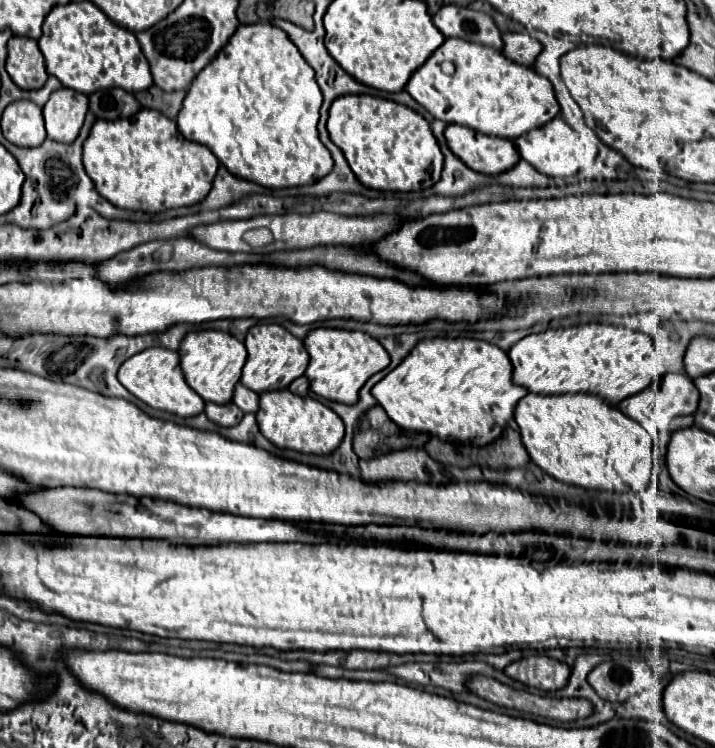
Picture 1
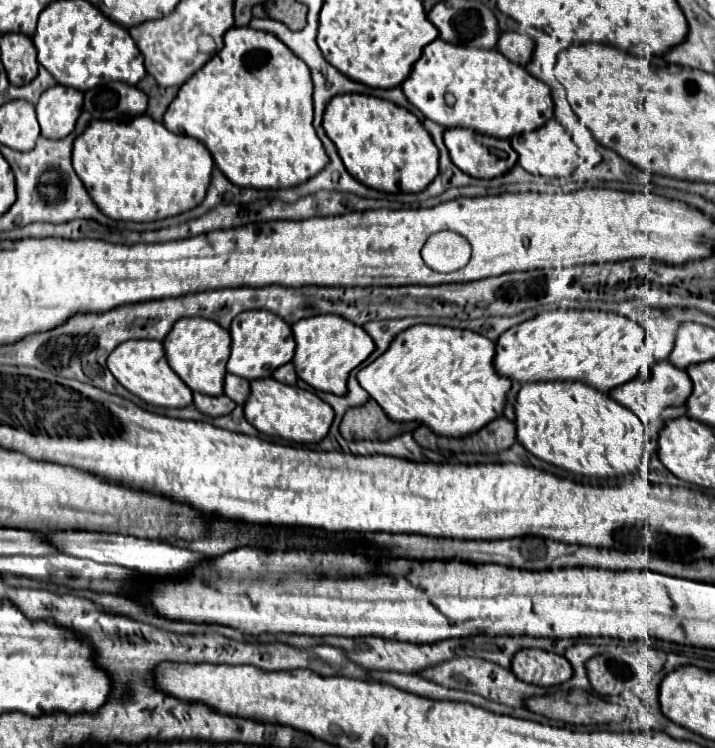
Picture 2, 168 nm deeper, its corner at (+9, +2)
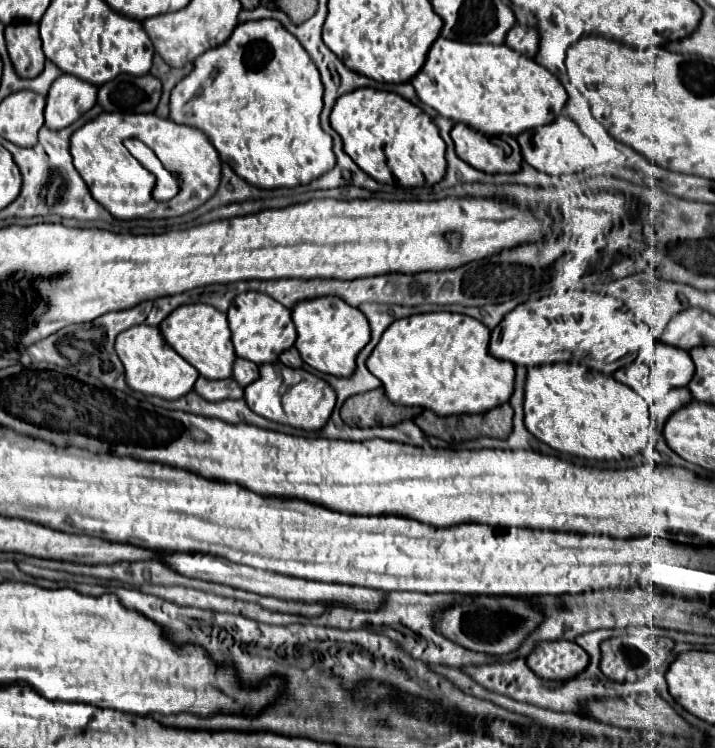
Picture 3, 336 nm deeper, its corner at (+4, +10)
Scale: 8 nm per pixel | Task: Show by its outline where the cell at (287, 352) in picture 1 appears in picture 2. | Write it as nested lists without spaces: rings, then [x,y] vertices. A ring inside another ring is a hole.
[[[248,310],[238,314],[230,326],[230,336],[232,336],[232,354],[228,360],[228,372],[246,378],[250,382],[258,378],[270,378],[274,370],[292,362],[294,358],[296,342],[292,330],[282,318],[278,318],[272,312]]]

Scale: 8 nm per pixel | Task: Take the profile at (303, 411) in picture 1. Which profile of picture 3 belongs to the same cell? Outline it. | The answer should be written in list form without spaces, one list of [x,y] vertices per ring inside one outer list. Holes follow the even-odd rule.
[[[269,362],[259,366],[259,378],[245,388],[245,402],[255,414],[267,420],[301,430],[321,430],[335,408],[335,392],[323,378],[303,368],[289,368],[281,362]]]

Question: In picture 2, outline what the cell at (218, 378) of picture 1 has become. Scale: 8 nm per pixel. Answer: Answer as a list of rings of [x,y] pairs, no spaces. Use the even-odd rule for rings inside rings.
[[[182,318],[178,320],[168,336],[164,338],[164,350],[170,368],[182,378],[182,382],[200,394],[222,394],[224,392],[224,376],[226,362],[230,356],[230,334],[222,326],[206,318]]]

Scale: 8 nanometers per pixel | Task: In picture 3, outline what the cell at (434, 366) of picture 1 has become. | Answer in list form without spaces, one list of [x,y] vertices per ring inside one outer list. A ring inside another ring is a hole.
[[[453,312],[415,314],[395,320],[383,332],[379,344],[367,358],[367,368],[373,376],[377,376],[383,382],[387,398],[395,404],[429,408],[439,416],[479,414],[505,404],[513,394],[515,382],[515,366],[507,360],[499,360],[489,354],[489,338],[491,330],[483,322],[465,314]]]

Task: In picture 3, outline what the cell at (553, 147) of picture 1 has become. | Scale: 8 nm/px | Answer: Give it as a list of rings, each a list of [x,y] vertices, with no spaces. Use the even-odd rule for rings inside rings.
[[[559,116],[555,122],[551,122],[547,126],[541,126],[541,128],[529,130],[529,132],[523,132],[517,138],[517,142],[521,146],[523,160],[529,166],[535,166],[535,170],[545,172],[545,174],[551,174],[551,176],[563,176],[563,174],[581,172],[581,170],[585,170],[585,168],[591,166],[591,160],[595,156],[595,150],[593,150],[591,140],[567,116]]]

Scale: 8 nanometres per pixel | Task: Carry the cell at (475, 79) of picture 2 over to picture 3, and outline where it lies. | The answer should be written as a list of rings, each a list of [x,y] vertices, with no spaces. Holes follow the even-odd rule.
[[[437,38],[425,66],[411,80],[417,96],[441,116],[471,126],[483,134],[519,136],[523,130],[551,124],[563,114],[567,92],[559,78],[535,60],[503,46],[461,44]]]

